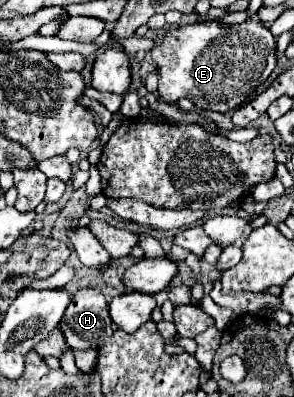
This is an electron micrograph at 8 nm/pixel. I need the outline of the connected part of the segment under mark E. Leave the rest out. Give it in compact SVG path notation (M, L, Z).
M244 21L238 25L220 25L220 23L190 23L170 31L164 37L154 37L156 47L152 49L152 59L158 67L160 81L158 93L166 103L176 103L186 97L194 103L196 109L228 113L236 107L242 107L256 91L260 83L264 83L272 69L276 67L276 43L272 33L260 21Z

